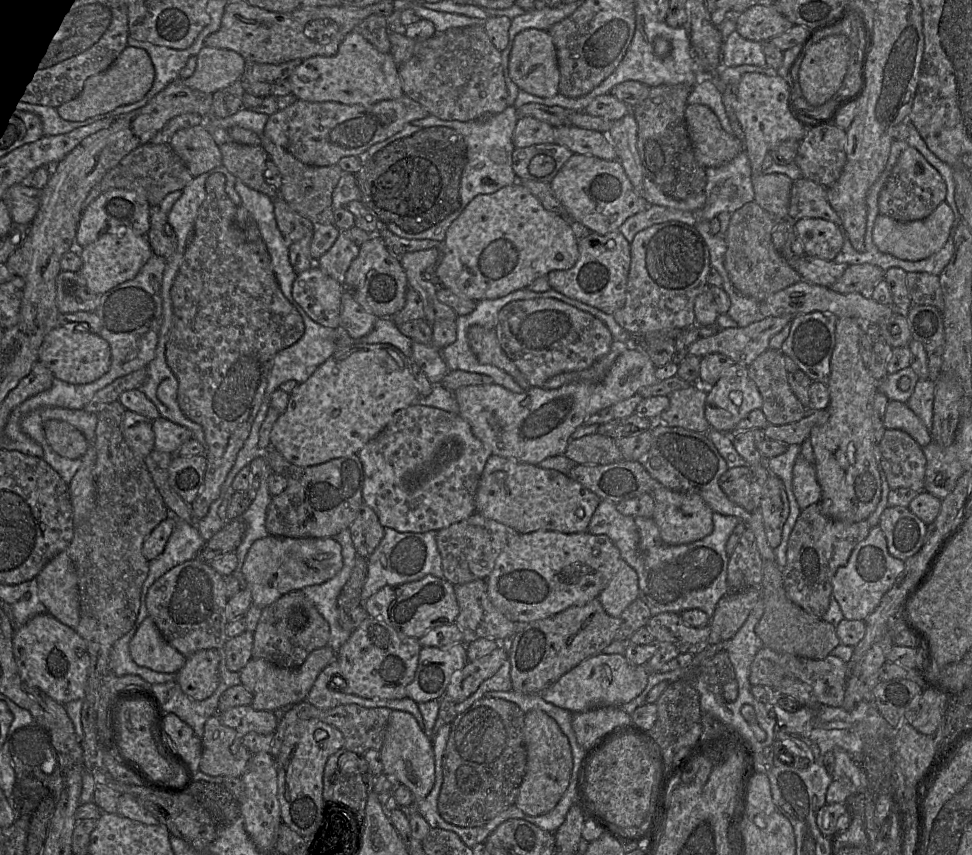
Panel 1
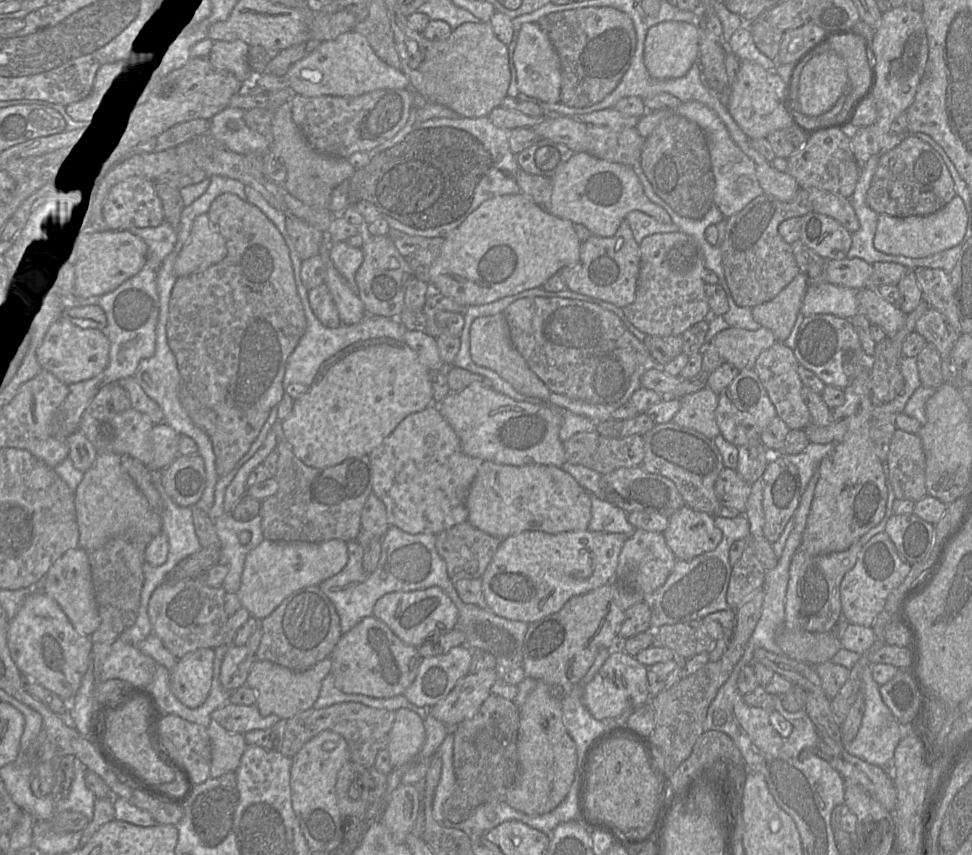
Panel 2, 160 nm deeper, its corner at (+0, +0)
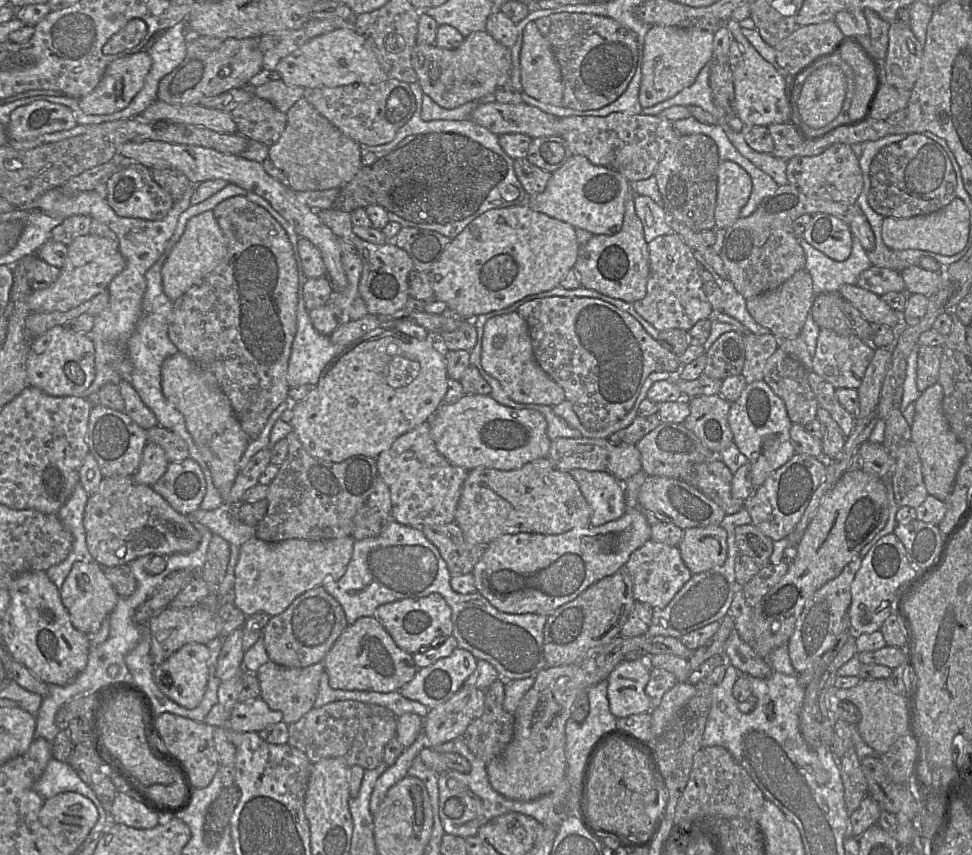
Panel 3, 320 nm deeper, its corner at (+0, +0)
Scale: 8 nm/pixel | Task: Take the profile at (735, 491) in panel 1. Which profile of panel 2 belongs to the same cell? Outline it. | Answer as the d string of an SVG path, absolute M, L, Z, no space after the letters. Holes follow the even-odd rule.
M725 467L716 480L715 490L723 505L741 514L745 513L752 486L739 475L736 469Z

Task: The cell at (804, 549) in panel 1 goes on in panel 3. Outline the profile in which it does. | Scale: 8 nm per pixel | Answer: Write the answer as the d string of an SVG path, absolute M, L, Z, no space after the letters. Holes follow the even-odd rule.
M859 555L847 564L841 573L828 581L807 601L795 629L787 643L789 657L796 673L800 673L817 661L833 645L844 616L851 603L851 584L861 566Z

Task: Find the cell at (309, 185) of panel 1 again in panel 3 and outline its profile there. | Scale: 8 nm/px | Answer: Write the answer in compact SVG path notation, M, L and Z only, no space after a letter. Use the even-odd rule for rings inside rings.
M304 97L287 112L285 130L279 140L269 146L268 158L283 169L286 183L295 192L341 188L362 167L362 149L323 117Z

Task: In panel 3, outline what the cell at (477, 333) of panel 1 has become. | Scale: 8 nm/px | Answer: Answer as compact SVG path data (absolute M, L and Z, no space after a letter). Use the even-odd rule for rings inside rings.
M516 311L494 316L486 321L482 336L481 365L498 380L506 394L515 402L554 407L566 400L563 388L538 364L528 324Z

